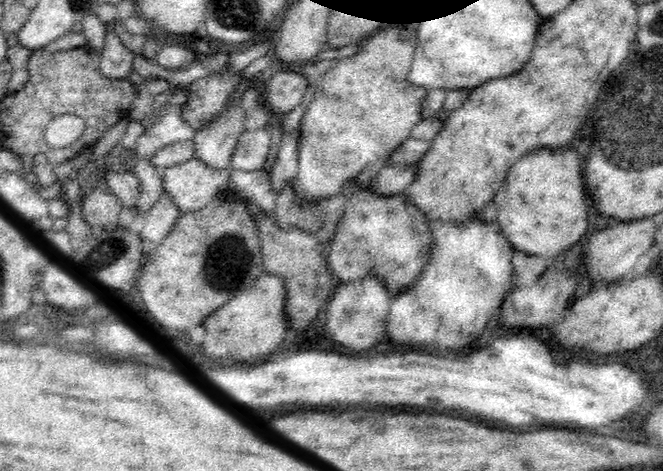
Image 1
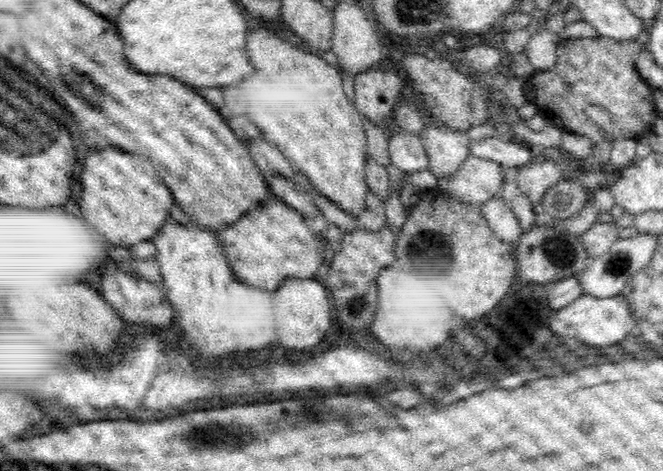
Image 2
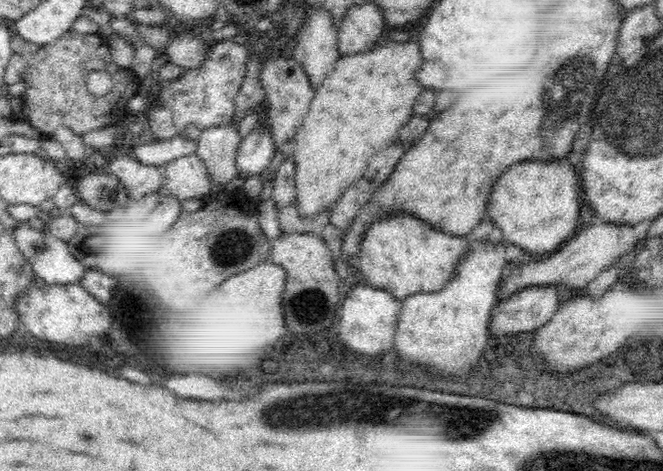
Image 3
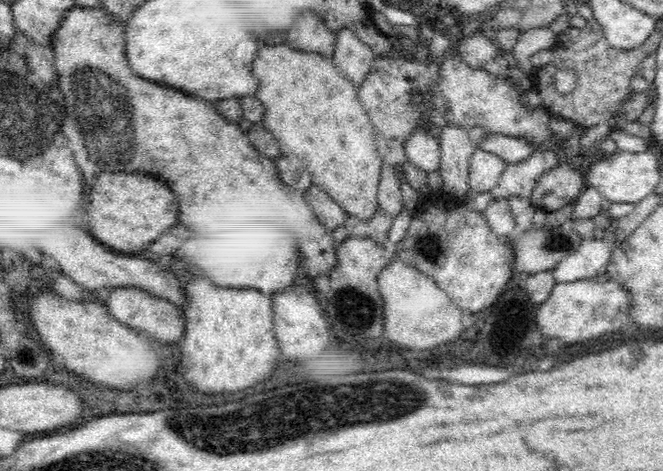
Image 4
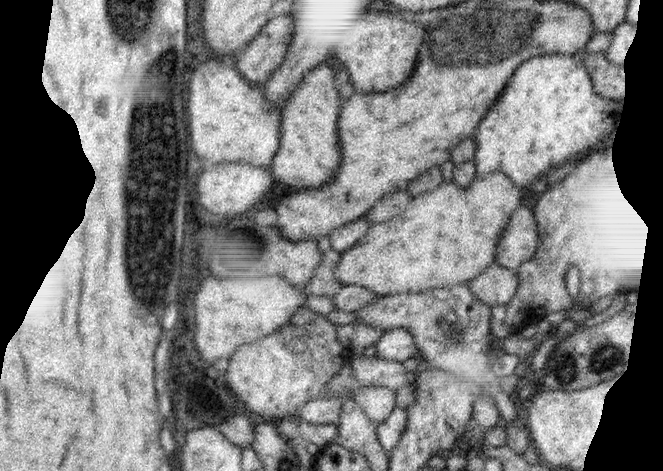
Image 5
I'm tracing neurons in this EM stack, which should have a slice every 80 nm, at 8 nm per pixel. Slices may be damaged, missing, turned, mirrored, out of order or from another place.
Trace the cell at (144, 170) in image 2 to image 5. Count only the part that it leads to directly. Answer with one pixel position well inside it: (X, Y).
(379, 50)

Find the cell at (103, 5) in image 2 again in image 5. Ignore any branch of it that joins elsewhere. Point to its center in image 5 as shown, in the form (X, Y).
(614, 82)

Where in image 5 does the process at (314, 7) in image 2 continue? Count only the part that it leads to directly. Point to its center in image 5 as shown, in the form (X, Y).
(518, 242)

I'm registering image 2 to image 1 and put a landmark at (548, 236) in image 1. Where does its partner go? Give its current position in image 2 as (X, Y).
(114, 222)

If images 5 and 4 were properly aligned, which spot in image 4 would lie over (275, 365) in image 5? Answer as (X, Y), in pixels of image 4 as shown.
(465, 269)

